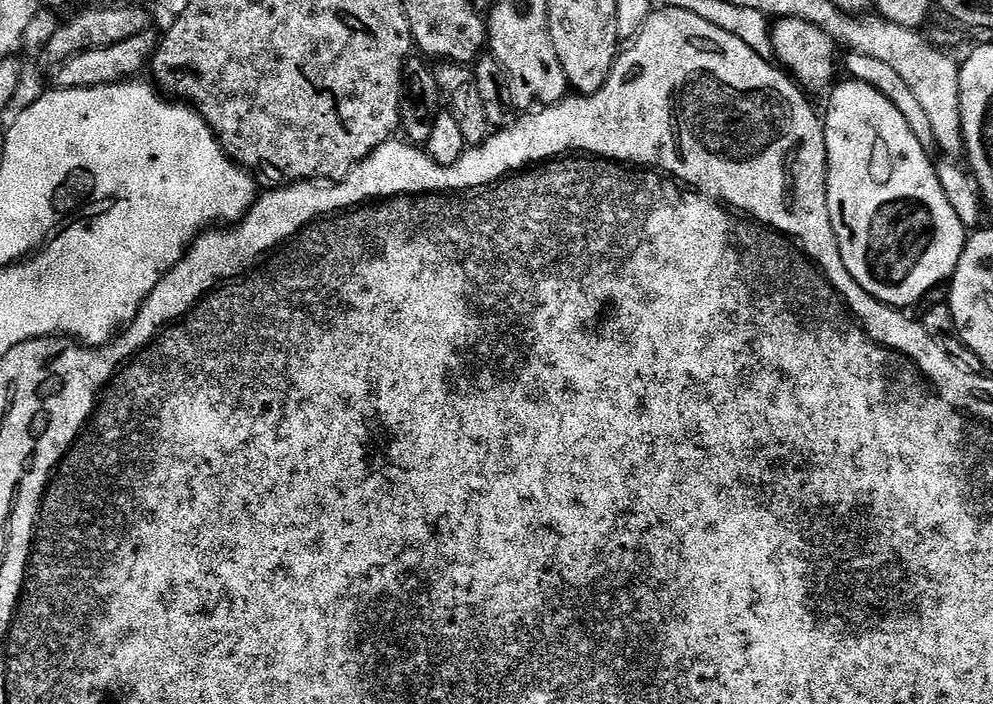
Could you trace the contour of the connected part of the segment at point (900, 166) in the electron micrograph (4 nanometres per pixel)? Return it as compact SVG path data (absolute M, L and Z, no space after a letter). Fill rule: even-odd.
M851 78L845 81L831 89L828 113L822 116L828 155L826 202L830 222L842 254L841 261L846 262L846 270L850 270L848 279L858 282L858 286L862 286L866 294L878 298L878 302L908 310L931 288L951 277L958 266L958 258L962 258L970 232L962 218L954 214L946 190L942 190L937 165L928 157L929 149L916 137L914 130L910 130L906 118L898 114L898 106L866 82Z

